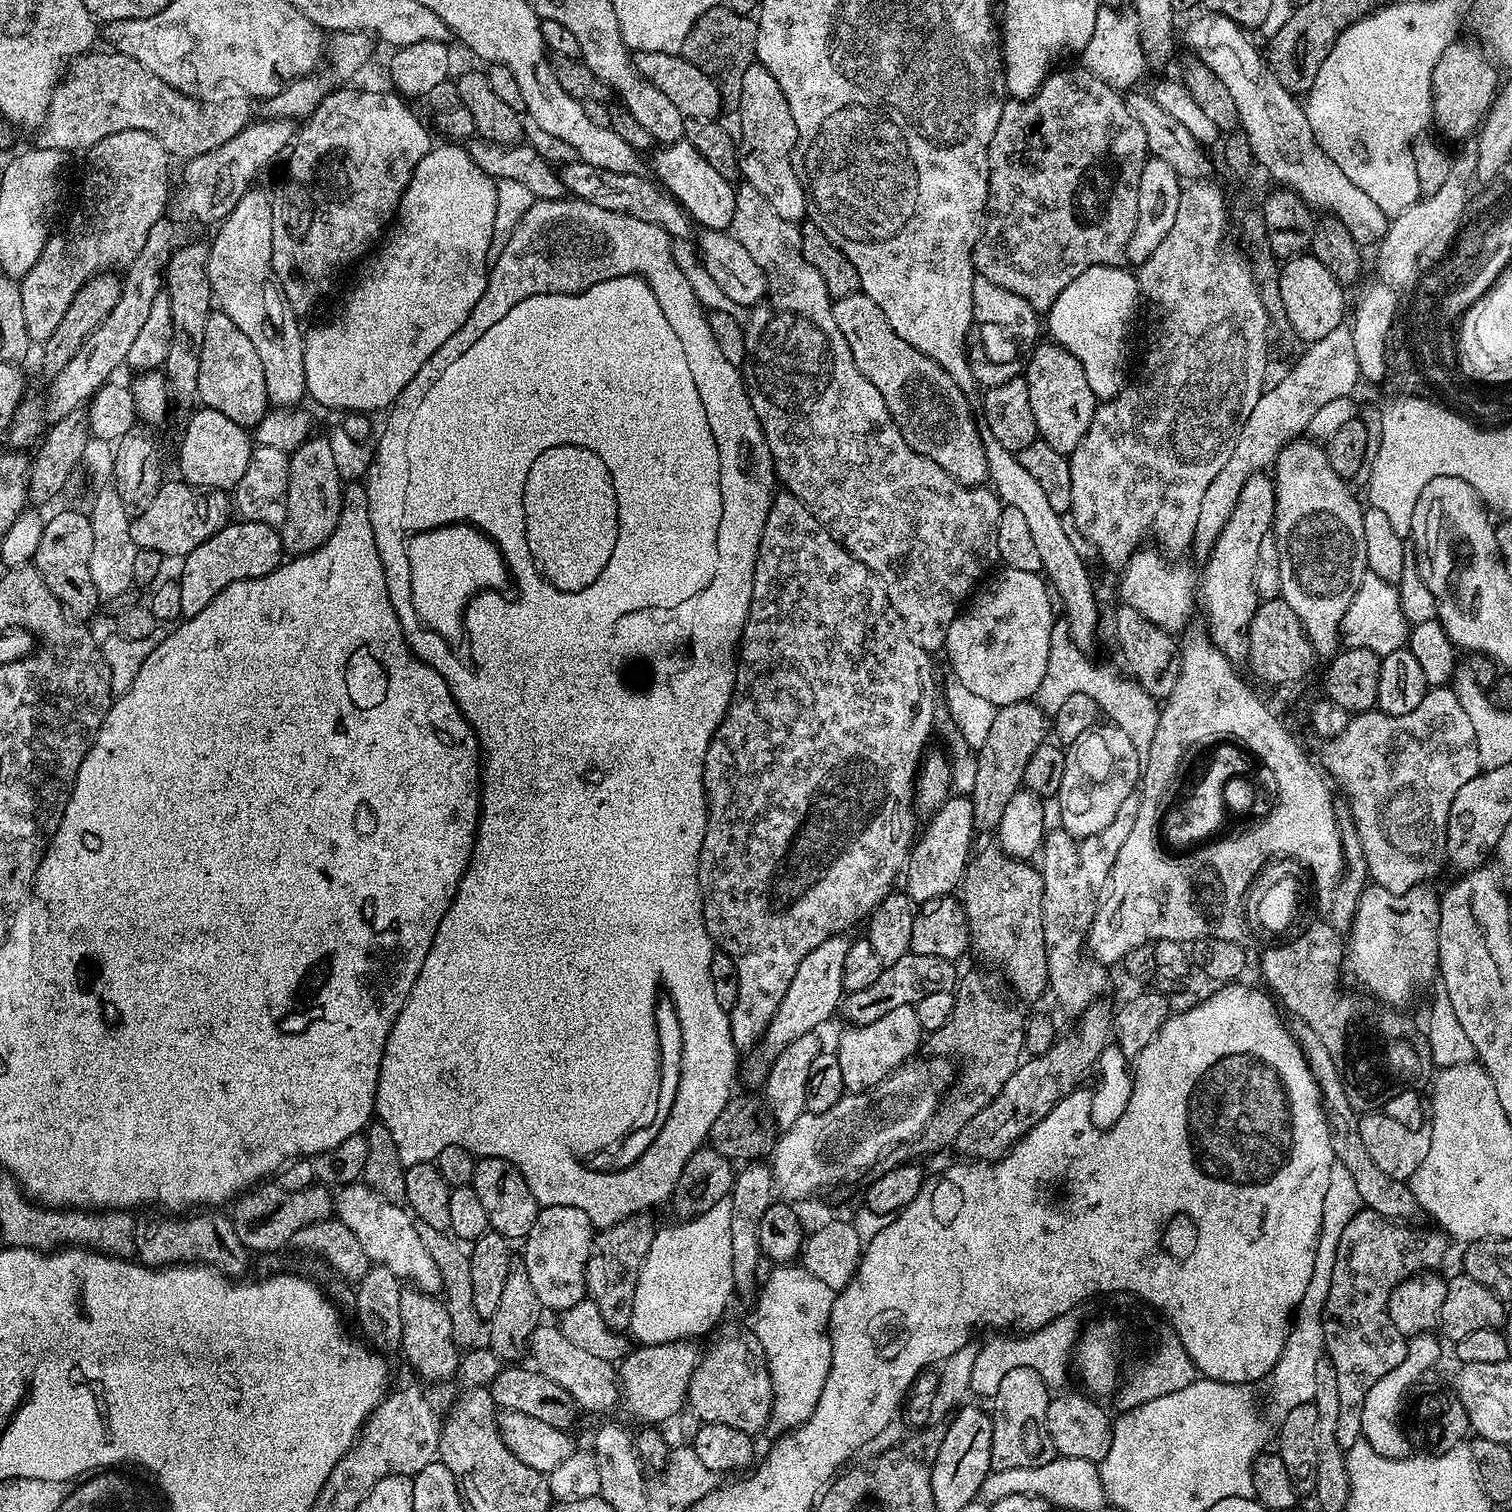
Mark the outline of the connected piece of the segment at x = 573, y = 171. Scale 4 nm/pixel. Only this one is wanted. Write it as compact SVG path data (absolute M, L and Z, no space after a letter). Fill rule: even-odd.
M577 158L573 164L565 164L559 169L565 189L575 199L590 202L590 206L602 206L602 210L614 210L618 214L630 214L630 218L638 218L641 222L654 222L654 226L662 226L668 235L676 240L687 240L692 236L694 221L655 179L647 180L640 172L615 172L602 170L602 166L590 166Z

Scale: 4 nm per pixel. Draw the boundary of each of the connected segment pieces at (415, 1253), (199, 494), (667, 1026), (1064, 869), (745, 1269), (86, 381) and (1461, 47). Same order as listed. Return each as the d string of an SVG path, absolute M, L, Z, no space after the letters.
M363 1182L345 1184L335 1193L334 1212L339 1220L358 1237L372 1264L386 1266L401 1282L433 1294L443 1289L443 1278L438 1266L418 1240L416 1220L401 1205L386 1202L376 1191Z
M183 479L164 482L155 495L154 502L142 514L131 517L130 535L136 547L158 550L165 558L183 558L206 542L233 515L234 504L229 493L222 488L205 490L185 484Z
M667 998L657 999L656 1032L657 1054L660 1056L661 1085L654 1120L649 1125L634 1129L623 1141L613 1145L612 1148L602 1149L600 1152L587 1157L587 1167L594 1169L595 1172L617 1172L623 1168L628 1168L634 1162L638 1162L638 1158L642 1158L642 1154L646 1154L650 1142L654 1142L654 1138L658 1138L658 1130L662 1130L662 1126L674 1106L674 1098L678 1094L678 1082L682 1070L682 1024L678 1022L678 1010L672 1000Z
M1139 791L1130 793L1122 801L1122 806L1118 806L1118 814L1114 814L1114 822L1110 822L1106 830L1096 836L1083 837L1077 843L1080 845L1076 848L1076 861L1073 864L1074 837L1069 832L1049 831L1044 837L1044 865L1039 865L1038 871L1044 878L1044 905L1040 909L1048 959L1048 982L1050 992L1056 995L1057 1002L1068 1012L1087 1013L1108 988L1109 969L1095 962L1080 964L1080 951L1085 951L1088 927L1096 914L1098 897L1105 891L1108 877L1112 875L1118 850L1122 850L1122 842L1126 842L1130 835L1130 826L1134 826L1134 818L1138 818L1140 797Z
M748 1162L735 1173L730 1197L733 1204L733 1218L731 1219L731 1249L733 1251L734 1289L744 1296L757 1291L756 1271L760 1268L762 1257L760 1254L760 1239L758 1226L762 1222L762 1214L774 1203L777 1195L776 1179L772 1176L772 1169L764 1162Z
M162 218L150 230L146 238L146 246L138 252L138 258L134 258L134 262L128 264L123 273L120 297L114 310L106 314L104 321L89 334L86 342L82 342L74 358L70 358L70 362L66 362L66 366L62 366L62 370L58 370L49 379L52 381L49 382L44 396L31 397L29 395L17 406L6 435L6 440L12 443L9 445L13 449L28 450L28 447L31 449L51 425L66 418L70 410L87 405L95 392L104 384L109 383L115 377L112 375L120 367L125 367L130 346L137 341L138 333L141 332L141 327L145 325L146 318L149 317L150 306L154 303L154 298L162 295L164 272L168 269L172 253L177 247L175 226L168 221L168 218Z
M1453 42L1442 50L1442 58L1438 58L1438 66L1434 66L1432 79L1432 119L1434 128L1441 132L1439 135L1445 141L1469 139L1483 125L1498 91L1498 68L1487 51L1476 42L1460 43Z

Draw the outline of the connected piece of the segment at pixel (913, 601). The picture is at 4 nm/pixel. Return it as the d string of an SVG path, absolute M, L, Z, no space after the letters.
M747 182L741 183L736 188L736 206L730 232L738 242L742 242L742 246L746 246L750 258L754 258L754 262L758 262L758 266L762 266L764 277L768 283L766 299L751 309L746 320L748 329L744 332L744 352L748 355L748 365L743 365L742 375L744 387L748 389L748 397L754 406L754 414L758 418L766 442L770 446L770 454L776 467L777 481L787 491L793 492L828 527L828 531L843 544L851 556L858 558L858 562L866 565L886 585L890 602L910 634L910 642L922 646L922 650L926 650L929 654L936 654L936 651L939 653L946 642L950 622L954 622L962 605L973 595L977 585L985 579L984 571L991 566L992 560L994 564L997 559L998 518L1002 507L1000 497L996 495L995 491L984 486L959 484L954 477L946 474L946 470L942 470L942 466L930 462L930 458L916 455L916 452L906 442L906 438L902 438L900 427L892 421L882 394L878 394L878 386L874 386L874 382L870 382L870 378L866 378L866 374L862 374L862 370L858 370L858 366L854 362L854 354L850 354L850 346L846 342L842 330L838 330L838 322L834 320L834 310L832 309L834 298L826 290L826 282L822 282L822 274L818 274L818 270L814 270L814 266L810 266L810 262L806 262L806 258L802 254L802 238L799 227L793 221L778 215L770 206L770 202L766 202L766 198L762 198L762 194L758 194L758 190L754 190L754 186L750 186Z

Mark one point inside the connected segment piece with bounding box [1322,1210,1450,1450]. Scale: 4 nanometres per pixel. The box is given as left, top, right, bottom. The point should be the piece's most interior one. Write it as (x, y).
(1375, 1255)

